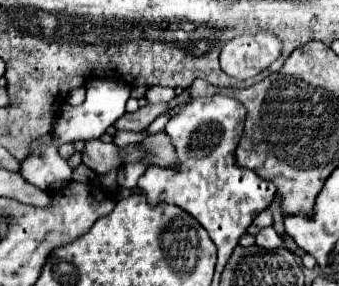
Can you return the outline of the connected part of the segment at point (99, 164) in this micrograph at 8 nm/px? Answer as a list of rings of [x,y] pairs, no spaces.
[[[99,138],[95,140],[87,140],[85,142],[85,150],[83,154],[83,164],[89,166],[91,170],[95,170],[97,174],[105,174],[111,168],[119,168],[121,160],[117,154],[117,146],[115,144],[105,144]]]

